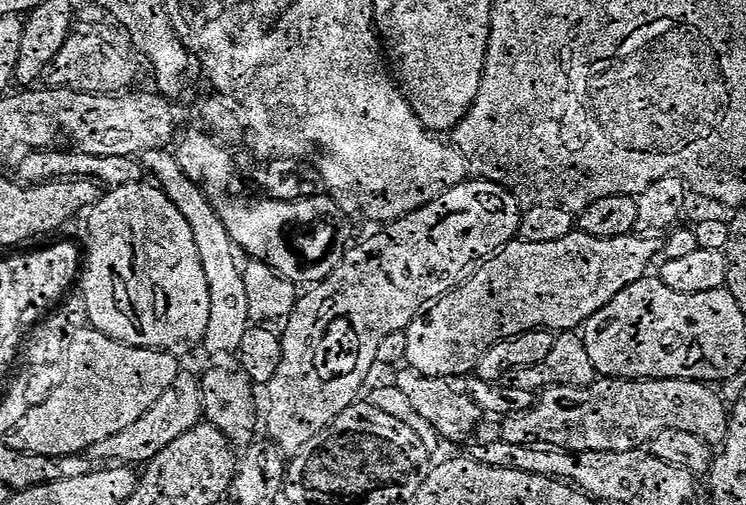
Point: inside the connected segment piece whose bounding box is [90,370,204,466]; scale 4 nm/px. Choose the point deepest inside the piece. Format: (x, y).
(180, 409)

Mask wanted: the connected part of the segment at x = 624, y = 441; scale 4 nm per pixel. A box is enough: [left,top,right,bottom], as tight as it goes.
[502,378,730,452]

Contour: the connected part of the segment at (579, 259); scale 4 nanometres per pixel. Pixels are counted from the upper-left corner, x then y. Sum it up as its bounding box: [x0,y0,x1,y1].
[406,230,658,381]

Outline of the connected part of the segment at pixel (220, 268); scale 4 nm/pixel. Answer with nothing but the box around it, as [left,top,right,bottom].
[143,148,250,352]

